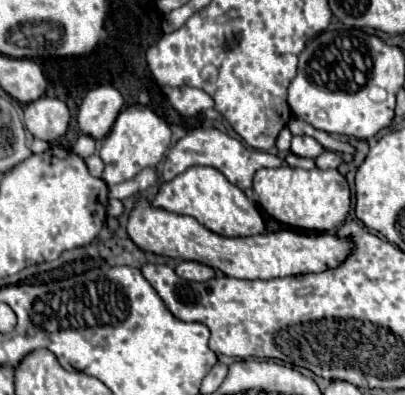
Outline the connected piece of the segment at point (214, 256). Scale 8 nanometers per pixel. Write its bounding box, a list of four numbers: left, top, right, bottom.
[126,200,356,280]

